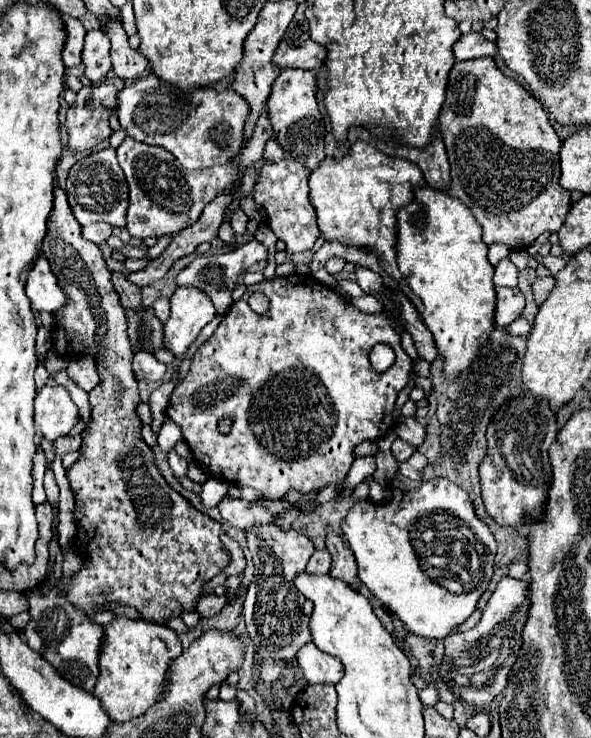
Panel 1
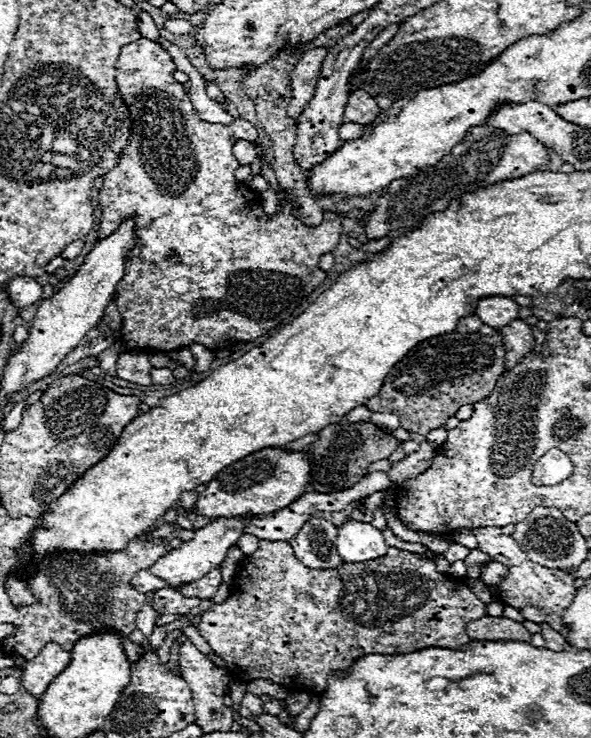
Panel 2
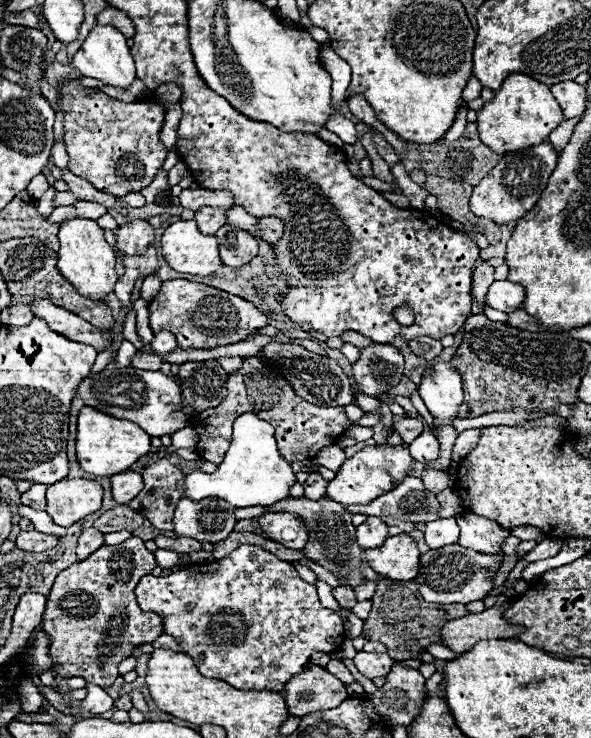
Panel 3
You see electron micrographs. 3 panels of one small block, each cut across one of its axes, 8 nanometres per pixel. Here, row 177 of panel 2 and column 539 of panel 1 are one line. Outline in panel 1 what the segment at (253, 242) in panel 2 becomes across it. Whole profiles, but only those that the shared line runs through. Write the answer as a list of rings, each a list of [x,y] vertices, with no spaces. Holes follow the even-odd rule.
[[[476,58],[470,62],[456,62],[448,78],[448,94],[440,112],[440,132],[448,150],[452,166],[450,194],[462,200],[482,226],[482,240],[486,244],[506,244],[514,250],[528,248],[540,234],[558,232],[568,210],[572,208],[570,192],[560,188],[560,160],[558,152],[562,140],[554,132],[550,118],[542,104],[522,88],[514,78],[506,76],[494,58]]]

